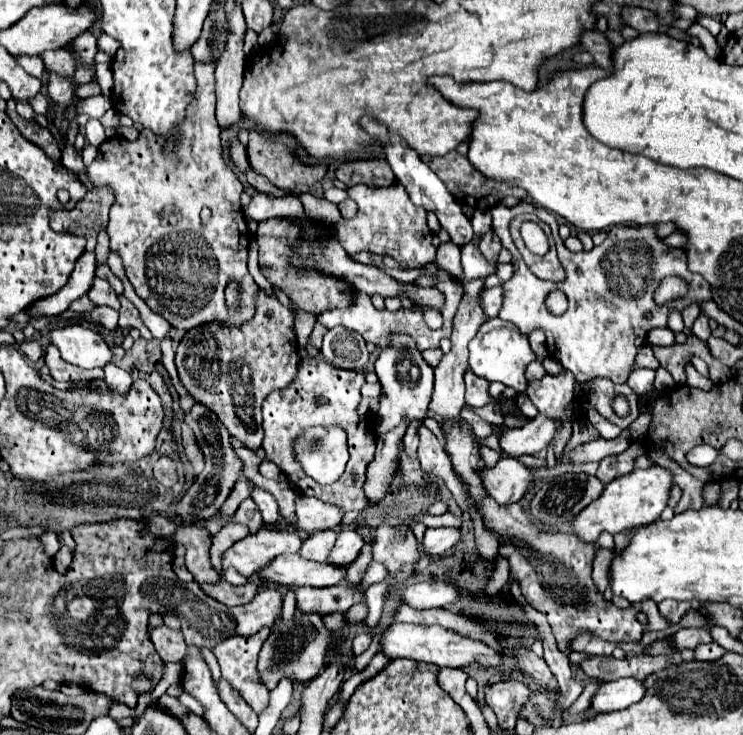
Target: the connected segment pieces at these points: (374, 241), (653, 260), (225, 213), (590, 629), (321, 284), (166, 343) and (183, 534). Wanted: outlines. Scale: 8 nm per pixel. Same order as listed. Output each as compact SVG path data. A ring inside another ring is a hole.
M401 183L381 189L355 185L347 189L347 193L359 207L357 217L341 219L335 223L335 237L347 253L368 251L389 255L409 269L423 269L425 265L435 261L435 247L431 243L433 235L427 227L427 211L411 203Z
M503 203L495 205L491 209L493 215L493 231L499 235L505 249L513 255L515 275L509 279L505 289L503 307L499 311L499 317L505 321L511 321L521 333L529 333L531 329L545 329L547 333L547 353L551 359L561 363L565 369L569 369L577 381L587 381L591 377L609 377L613 383L625 383L631 365L635 361L637 351L647 339L647 331L651 327L667 327L667 317L651 317L647 319L647 313L653 313L657 309L657 303L653 301L653 291L659 287L659 281L665 275L681 277L689 291L683 299L675 299L673 305L681 311L689 303L699 303L703 299L711 299L711 287L707 281L703 281L701 275L695 275L687 269L687 255L683 249L669 249L663 245L663 241L655 235L653 225L647 227L613 227L609 231L609 239L591 249L573 253L565 247L563 239L557 233L557 219L553 213L547 213L547 209L539 209L533 203L519 203L517 207L505 207ZM519 213L533 213L549 227L553 229L553 237L557 237L557 251L559 259L567 271L567 279L563 283L553 281L539 281L539 277L533 275L533 271L525 265L521 253L517 251L511 235L509 235L509 221L511 217ZM609 255L609 275L603 269L603 261ZM551 291L563 291L569 299L569 307L563 315L553 315L545 307L545 299Z
M195 61L197 91L191 107L187 107L187 117L175 133L173 153L165 153L167 137L159 137L149 129L143 129L137 141L127 141L121 135L105 139L99 147L95 161L87 167L87 179L91 185L109 185L115 191L117 201L109 211L109 237L111 249L123 259L125 275L133 285L135 293L149 305L149 309L169 321L173 327L189 331L197 325L209 321L221 321L227 325L241 325L255 314L255 293L257 283L247 271L247 247L249 229L245 227L245 215L241 211L239 197L243 185L239 183L233 169L227 165L223 147L219 141L219 125L215 121L215 63ZM201 209L211 209L211 219L205 225L199 217ZM229 281L239 285L239 307L231 311L225 303L225 287Z
M489 495L479 505L479 511L485 515L485 523L493 529L507 531L507 545L505 555L509 557L511 573L517 575L521 591L529 605L533 605L537 611L541 611L557 639L559 649L569 655L571 653L571 641L577 639L581 633L591 633L603 641L621 643L621 641L641 641L645 627L635 619L639 611L647 615L647 631L663 631L669 627L669 621L661 617L655 601L641 601L639 605L631 605L629 609L617 609L613 603L609 603L603 593L599 593L597 585L591 579L593 559L595 559L595 547L579 541L575 535L567 533L551 533L543 531L527 513L525 507L519 503L501 507L497 505Z
M267 219L259 223L257 245L259 245L261 273L267 277L271 285L277 285L295 305L299 305L301 309L313 315L319 315L321 311L327 311L327 309L351 305L353 289L345 281L339 281L335 277L323 277L323 273L317 273L317 271L295 271L287 265L289 263L287 253L291 251L291 243L299 237L299 233L301 233L299 225L293 225L291 221L285 221L285 219Z
M167 335L163 341L161 341L161 363L163 363L163 367L167 369L167 373L169 373L169 379L171 379L171 385L173 385L173 389L177 391L177 395L179 397L185 397L187 395L187 389L183 389L183 385L181 385L181 381L179 381L179 375L177 375L177 369L175 369L175 349L173 349L173 341L171 341L171 337Z
M179 527L169 537L175 545L185 545L185 565L195 581L217 581L221 577L209 563L211 535L203 527Z

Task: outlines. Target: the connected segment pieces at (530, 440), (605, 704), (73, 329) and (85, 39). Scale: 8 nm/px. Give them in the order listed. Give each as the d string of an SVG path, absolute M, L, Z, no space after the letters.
M537 415L535 419L527 421L519 429L501 427L499 447L503 449L505 455L515 459L521 455L535 455L553 441L555 429L557 429L555 421L549 421L547 417Z
M627 677L609 683L601 683L597 695L591 701L591 709L607 713L617 709L627 709L633 703L639 703L645 695L645 685L639 679Z
M67 325L51 331L51 343L57 345L61 357L81 369L103 369L113 361L113 353L103 335L83 325Z
M83 33L81 37L77 37L73 43L71 43L71 51L79 57L79 61L83 65L93 65L95 63L95 53L97 53L97 43L95 43L95 37L91 33Z

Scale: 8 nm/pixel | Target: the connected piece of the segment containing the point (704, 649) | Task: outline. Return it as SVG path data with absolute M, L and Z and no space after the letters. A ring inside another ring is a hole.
M715 641L707 643L707 645L699 645L695 649L695 661L717 661L719 657L723 657L725 649L719 647Z

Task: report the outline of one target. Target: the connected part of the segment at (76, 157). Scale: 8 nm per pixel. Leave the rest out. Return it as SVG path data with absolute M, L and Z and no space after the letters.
M65 145L61 151L61 163L67 165L71 171L75 171L81 179L85 179L85 165L81 161L81 151L77 151L73 145Z

